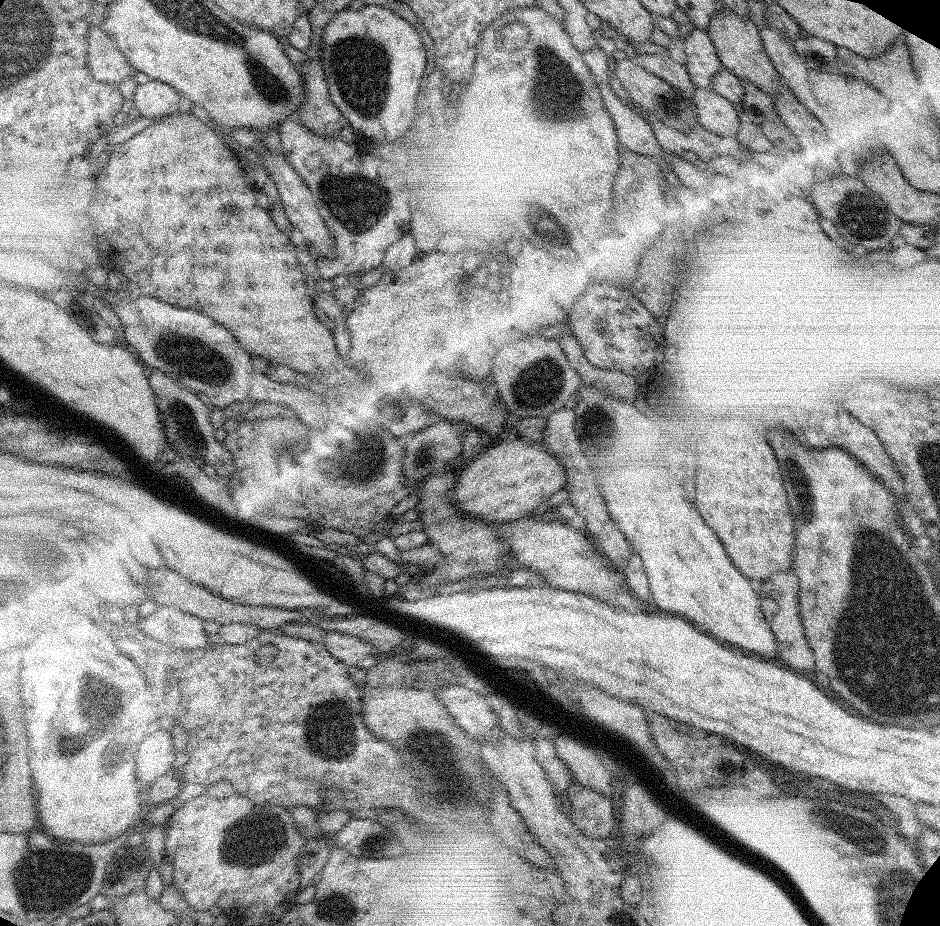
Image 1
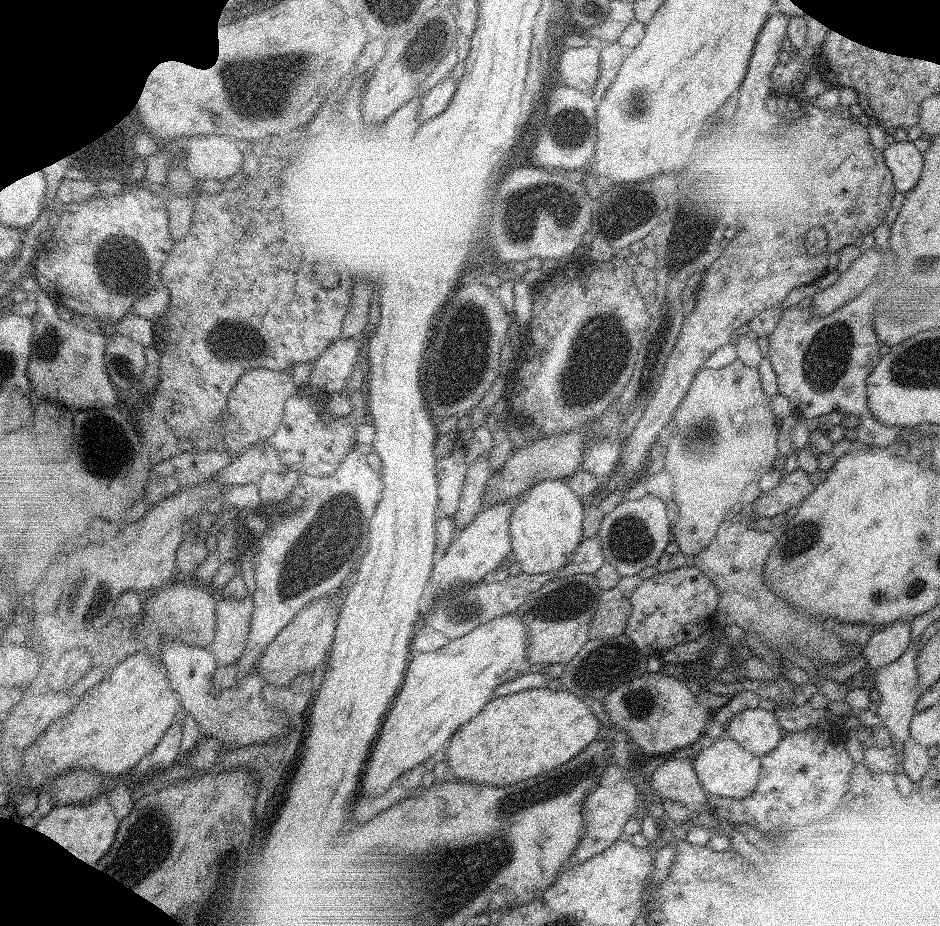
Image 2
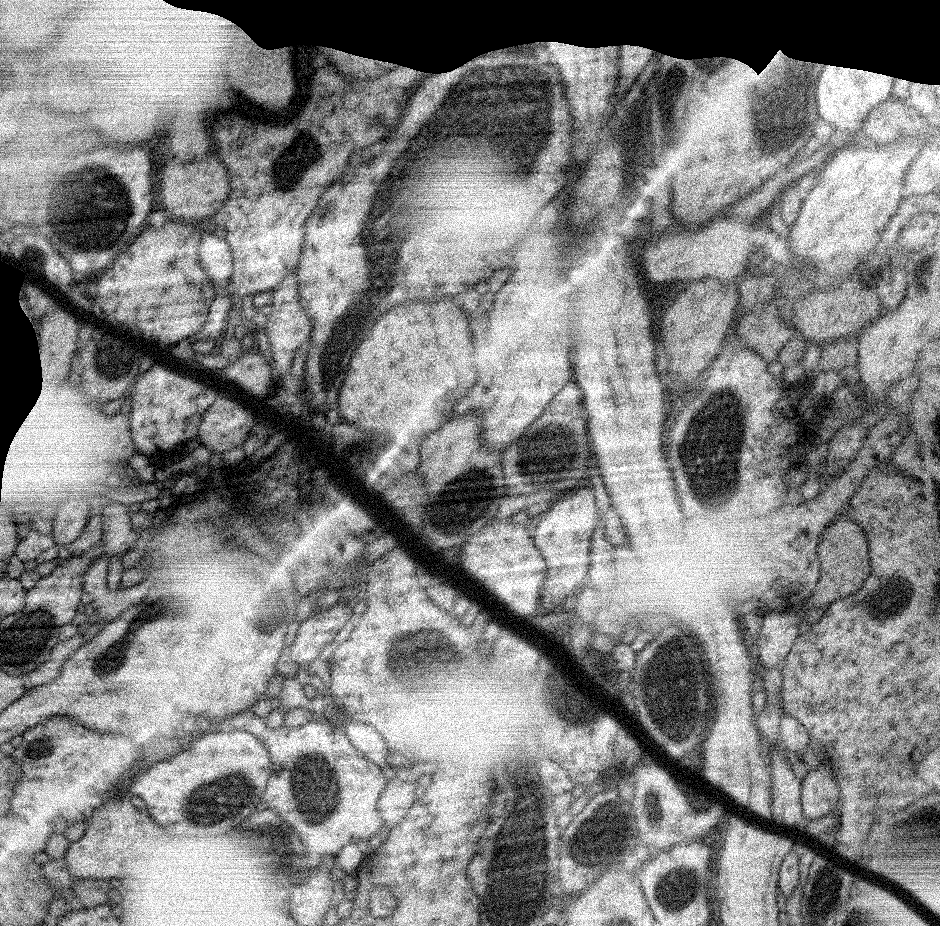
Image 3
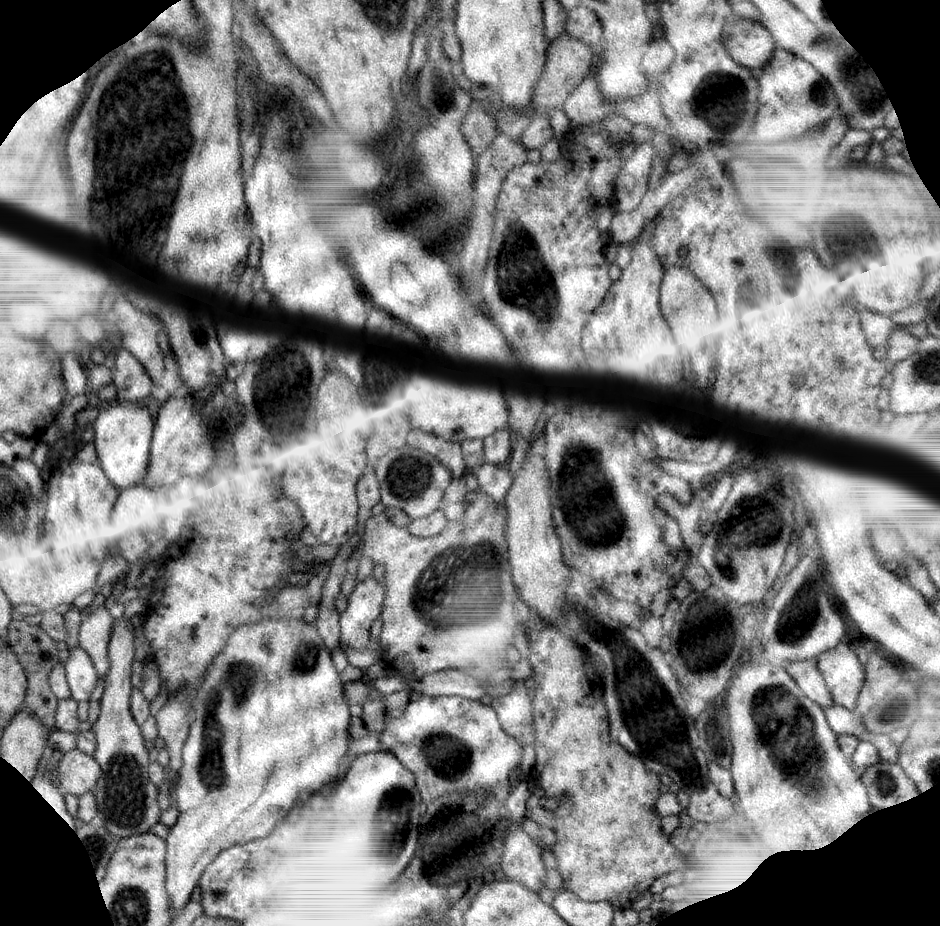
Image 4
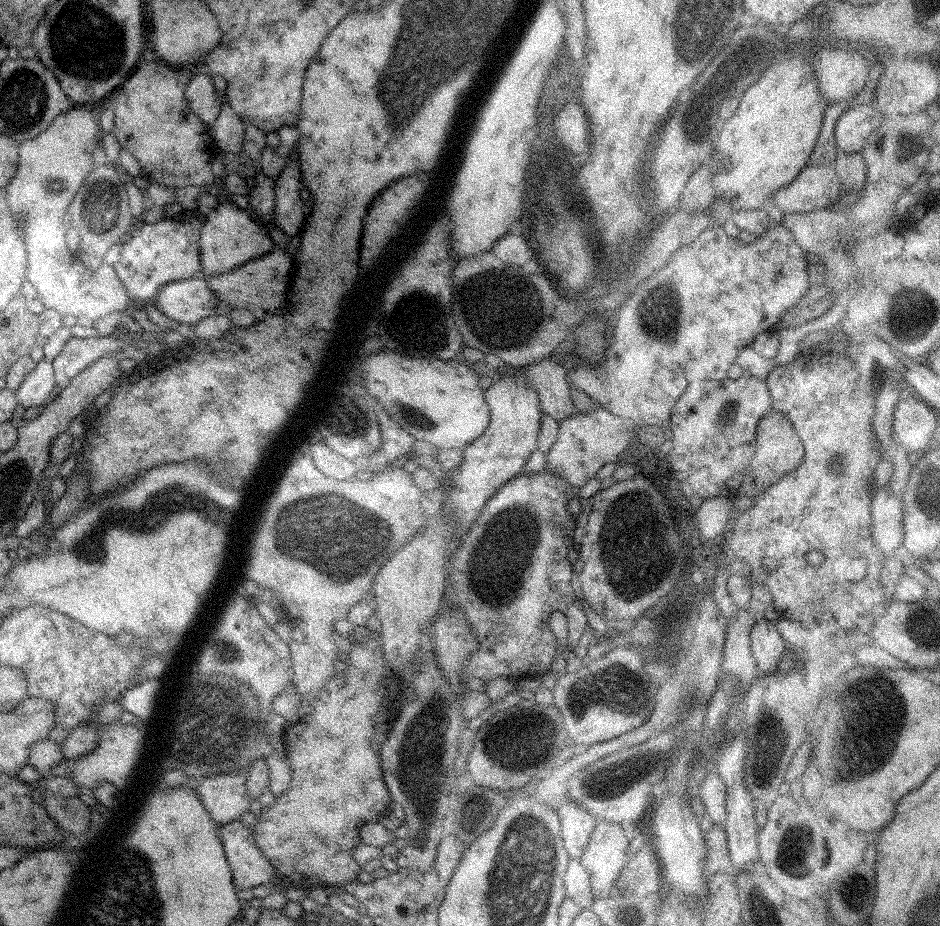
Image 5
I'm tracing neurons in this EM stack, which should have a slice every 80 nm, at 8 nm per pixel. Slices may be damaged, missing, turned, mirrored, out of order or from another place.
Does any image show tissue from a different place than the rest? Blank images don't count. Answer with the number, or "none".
none

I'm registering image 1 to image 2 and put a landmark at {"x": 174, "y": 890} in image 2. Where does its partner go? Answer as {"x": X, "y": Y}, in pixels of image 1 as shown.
{"x": 840, "y": 880}

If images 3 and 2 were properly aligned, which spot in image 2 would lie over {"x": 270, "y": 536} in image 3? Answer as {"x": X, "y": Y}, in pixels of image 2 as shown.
{"x": 765, "y": 616}

